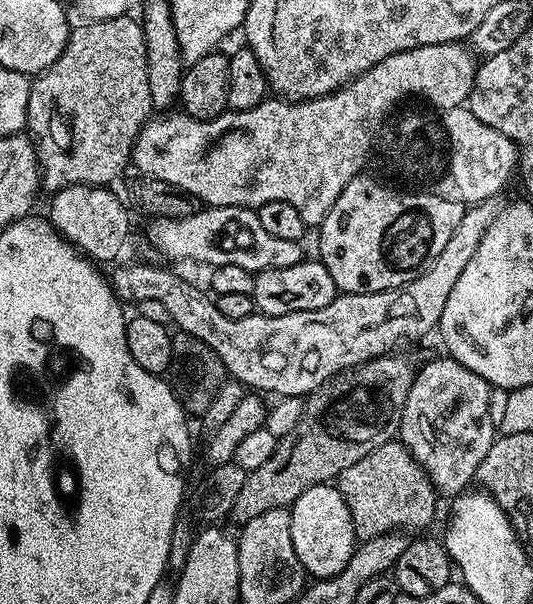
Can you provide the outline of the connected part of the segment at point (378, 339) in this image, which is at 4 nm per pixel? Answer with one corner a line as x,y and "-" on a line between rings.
498,198
476,202
463,209
460,224
456,224
456,232
452,232
440,256
436,256
420,276
408,280
408,284
371,294
339,293
332,304
316,308
316,312
288,312
288,316
275,318
255,312
240,320
228,320
205,289
202,291
188,279
162,266
145,266
142,262
131,266
115,265
114,275
111,273
108,281
123,303
156,300
164,304
170,322
178,325
181,333
196,336
196,340
208,344
208,348
220,356
233,381
241,382
254,392
271,390
275,396
302,398
353,366
397,351
401,347
398,345
409,338
422,338
429,330
437,331
444,304
456,280
460,280
460,272
464,272
468,260
472,260
499,209

